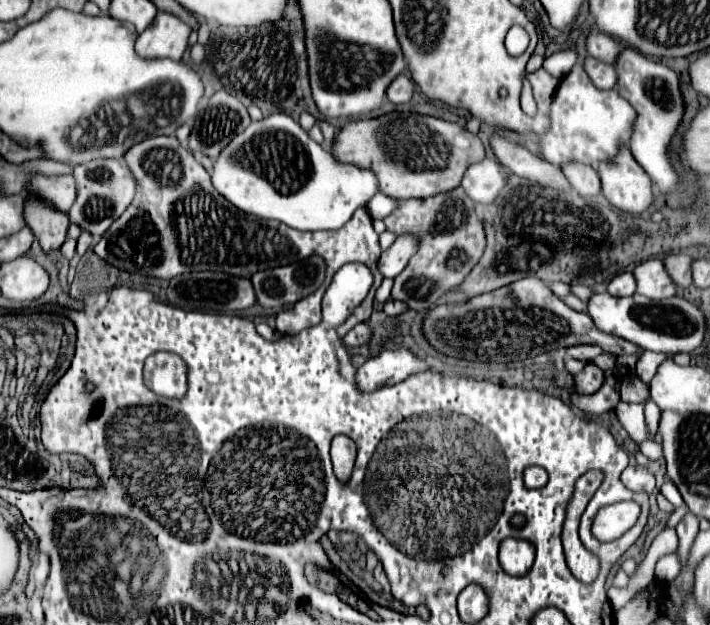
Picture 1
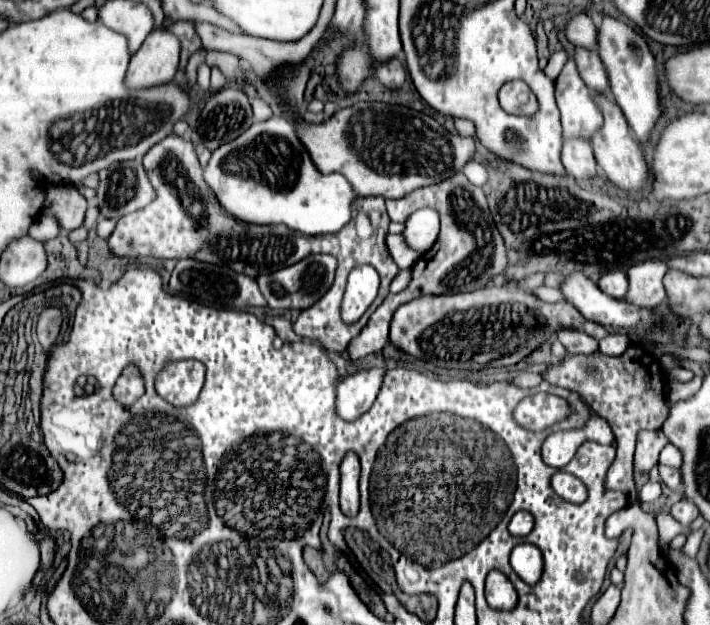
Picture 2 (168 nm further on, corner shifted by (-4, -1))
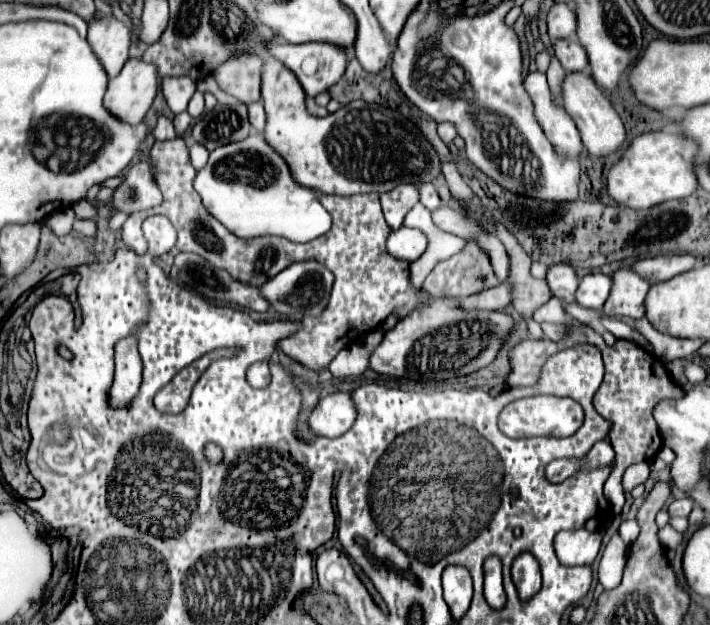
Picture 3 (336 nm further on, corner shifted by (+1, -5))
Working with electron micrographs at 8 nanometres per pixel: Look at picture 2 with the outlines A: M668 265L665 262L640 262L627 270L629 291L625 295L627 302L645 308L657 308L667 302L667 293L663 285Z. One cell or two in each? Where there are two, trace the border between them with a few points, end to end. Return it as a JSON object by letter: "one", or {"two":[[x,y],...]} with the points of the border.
{"A":"one"}

